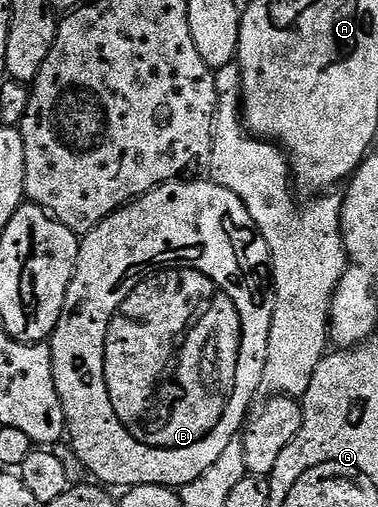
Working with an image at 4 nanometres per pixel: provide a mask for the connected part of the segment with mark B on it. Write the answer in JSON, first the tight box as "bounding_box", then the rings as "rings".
{"bounding_box":[49,179,275,487],"rings":[[[176,179],[167,182],[166,185],[158,185],[156,189],[149,190],[145,196],[135,198],[131,204],[123,206],[123,208],[117,210],[115,213],[110,213],[95,230],[82,238],[79,246],[79,262],[75,268],[75,274],[73,275],[71,286],[67,292],[67,298],[63,304],[61,319],[57,323],[55,332],[49,338],[51,366],[53,367],[53,375],[55,376],[55,390],[61,399],[61,407],[67,420],[65,433],[69,438],[71,450],[77,455],[77,459],[81,459],[81,463],[87,468],[88,474],[96,482],[102,483],[107,487],[112,487],[111,485],[123,485],[122,487],[134,487],[136,485],[182,487],[193,483],[193,479],[205,475],[205,471],[209,471],[209,467],[213,467],[213,463],[217,463],[217,458],[223,454],[225,447],[229,447],[229,443],[240,436],[241,430],[244,428],[245,422],[249,417],[247,408],[250,407],[251,400],[256,400],[259,392],[259,384],[261,383],[261,375],[265,371],[265,359],[267,358],[267,348],[269,347],[269,327],[273,319],[273,311],[275,310],[275,287],[271,280],[271,252],[269,251],[269,247],[259,233],[259,229],[253,223],[253,219],[245,207],[245,203],[241,203],[241,199],[237,199],[237,195],[233,195],[233,191],[221,187],[217,182],[210,179],[204,179],[204,181],[183,180],[187,179]]]}

